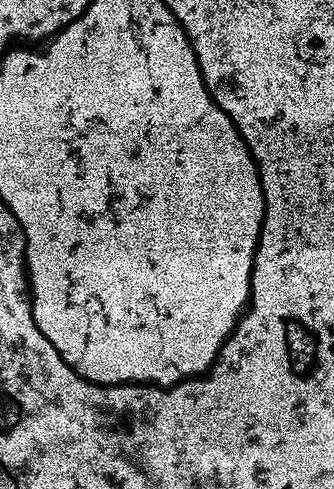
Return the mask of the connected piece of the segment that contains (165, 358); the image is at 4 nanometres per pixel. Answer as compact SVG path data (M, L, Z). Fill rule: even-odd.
M124 22L124 26L108 26L108 30L104 30L100 42L112 46L112 50L104 50L104 54L112 54L112 58L92 58L92 62L116 62L116 66L108 70L112 78L100 82L108 94L100 98L92 86L84 86L84 90L76 94L76 102L72 102L76 110L68 110L68 122L60 118L56 130L52 130L52 106L48 106L48 170L44 170L48 178L44 178L44 190L40 190L40 194L52 198L52 202L44 202L48 210L40 210L40 198L28 198L28 206L24 206L28 222L24 222L20 230L26 240L24 260L28 268L34 324L78 376L99 386L147 384L167 388L207 375L216 363L224 341L240 321L252 293L252 261L264 223L260 171L238 128L210 96L192 46L176 46L176 62L168 62L168 38L172 38L172 34L180 38L182 31L181 26L172 22ZM32 210L36 210L44 222L40 222L40 218L32 222Z

